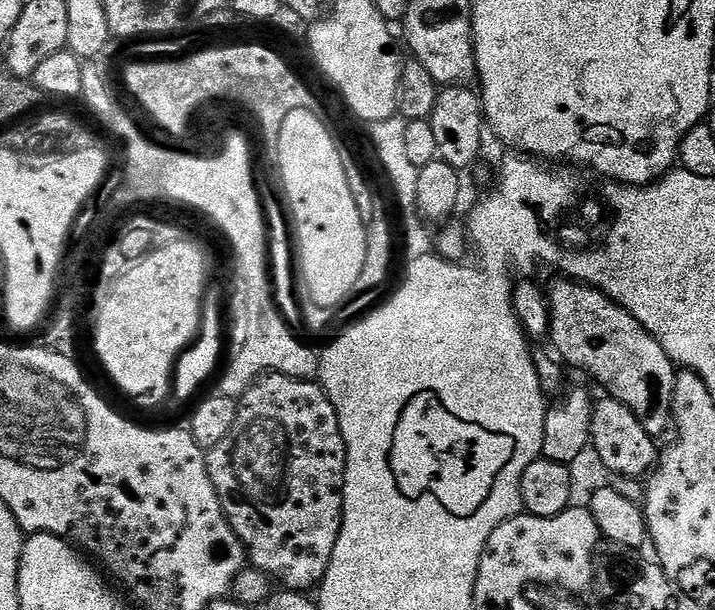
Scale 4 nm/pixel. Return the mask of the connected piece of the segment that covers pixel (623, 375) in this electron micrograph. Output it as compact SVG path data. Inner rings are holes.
M559 278L547 289L546 299L549 310L548 336L556 347L555 355L569 369L577 368L588 376L593 376L607 395L613 400L622 402L642 422L642 426L653 438L660 438L664 431L669 431L672 424L672 395L676 385L677 365L662 350L662 346L652 337L621 304L616 304L611 296L599 292L588 284L571 278Z

